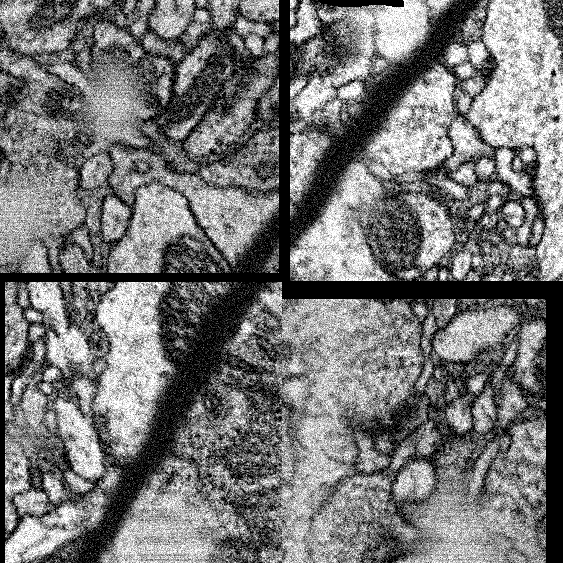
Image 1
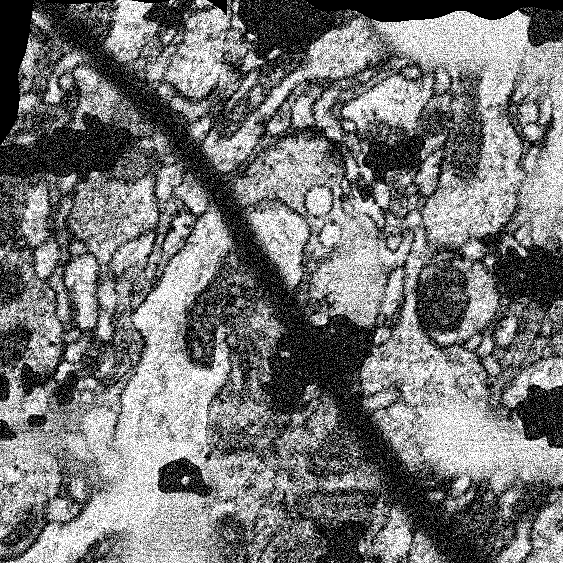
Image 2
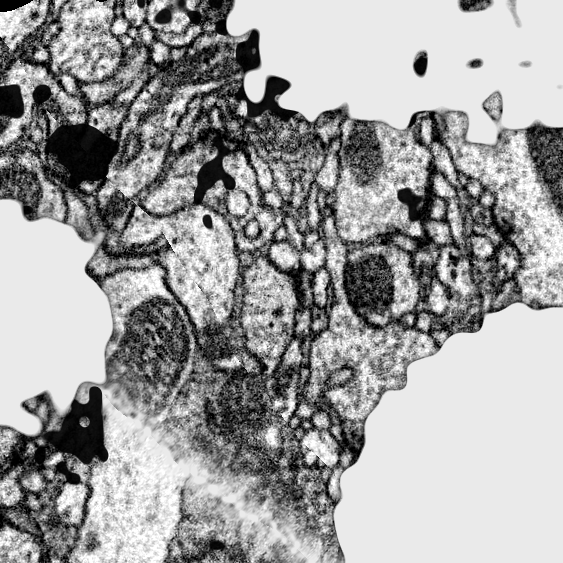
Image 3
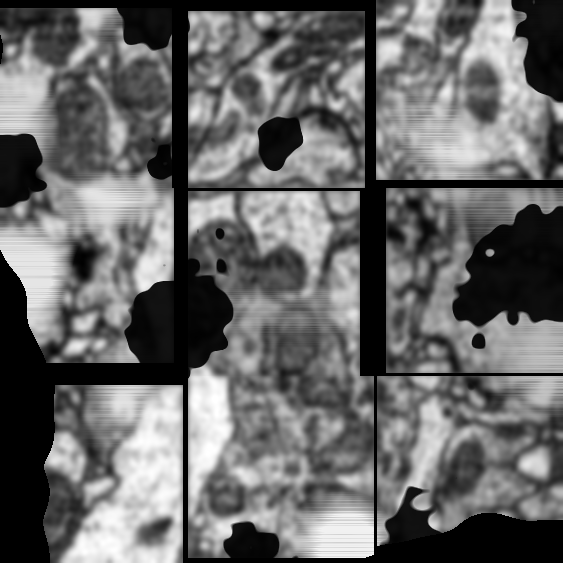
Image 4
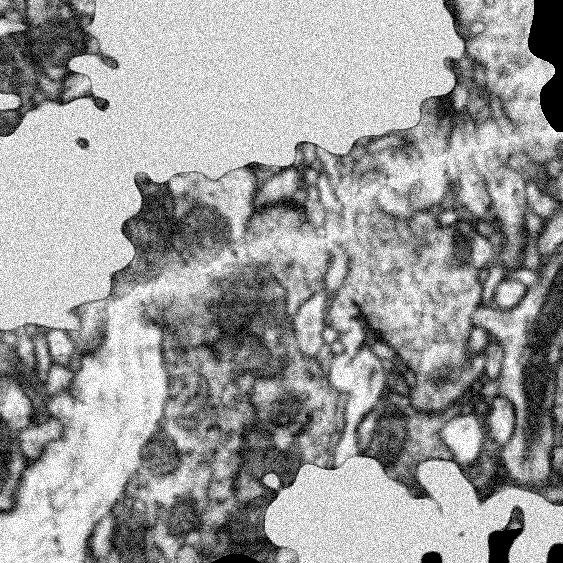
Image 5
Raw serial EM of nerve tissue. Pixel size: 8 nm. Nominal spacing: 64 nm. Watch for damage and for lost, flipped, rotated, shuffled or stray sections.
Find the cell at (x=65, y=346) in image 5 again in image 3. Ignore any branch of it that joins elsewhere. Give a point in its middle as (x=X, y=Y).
(x=70, y=504)

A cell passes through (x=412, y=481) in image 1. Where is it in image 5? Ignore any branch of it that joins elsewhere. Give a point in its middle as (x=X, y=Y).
(x=463, y=436)

